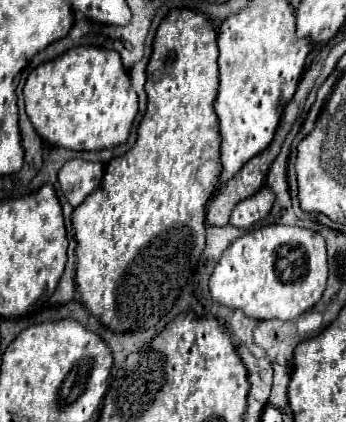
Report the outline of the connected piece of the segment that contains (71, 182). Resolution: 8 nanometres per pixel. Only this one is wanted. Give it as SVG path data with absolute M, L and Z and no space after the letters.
M68 160L60 172L58 182L66 200L76 208L84 198L98 188L104 176L104 166L90 160Z

